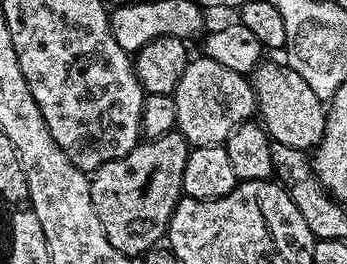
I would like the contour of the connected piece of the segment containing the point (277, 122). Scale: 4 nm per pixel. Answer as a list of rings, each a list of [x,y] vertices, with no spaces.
[[[282,60],[260,61],[249,80],[255,92],[258,120],[272,142],[285,147],[314,150],[323,137],[327,122],[324,98],[313,95],[309,83],[305,83],[305,79],[301,79],[301,75],[297,75],[297,71],[293,71]]]

